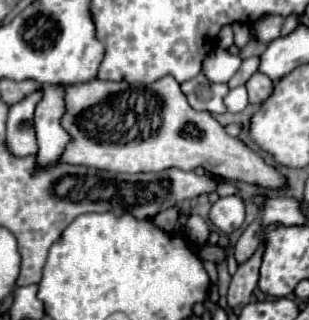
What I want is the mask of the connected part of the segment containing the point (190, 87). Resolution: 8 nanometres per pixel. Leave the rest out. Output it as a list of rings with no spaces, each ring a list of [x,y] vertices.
[[[204,74],[182,84],[182,92],[194,110],[206,110],[210,114],[224,114],[224,96],[228,94],[228,84],[214,84]]]

